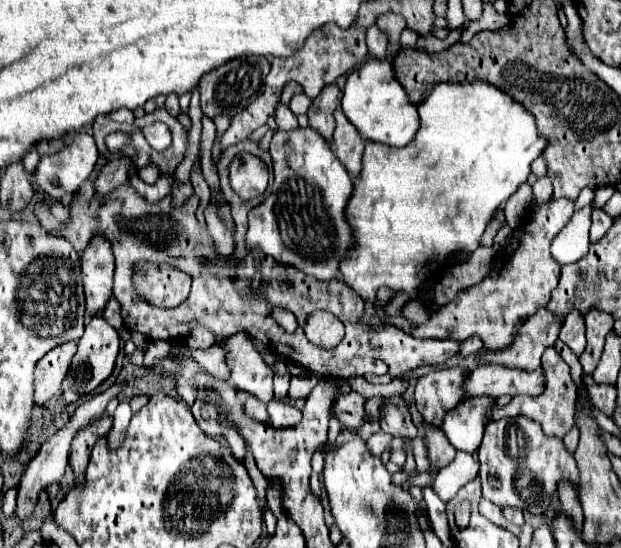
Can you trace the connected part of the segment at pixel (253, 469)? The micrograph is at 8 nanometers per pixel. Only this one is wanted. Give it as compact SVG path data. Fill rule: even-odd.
M245 443L245 449L246 449L245 466L255 486L259 508L261 510L261 517L263 518L266 505L266 490L268 486L268 481L263 477L262 473L257 468L255 461L251 455L251 452L249 451L249 447L247 447L247 443Z

